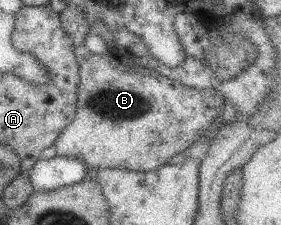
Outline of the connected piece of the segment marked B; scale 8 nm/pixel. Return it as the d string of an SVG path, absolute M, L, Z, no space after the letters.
M83 45L72 48L79 66L76 112L72 122L60 131L54 141L56 156L78 158L89 169L100 167L136 171L155 170L179 153L192 151L212 120L223 112L221 90L208 87L189 88L138 64L124 64L109 53L93 54Z

